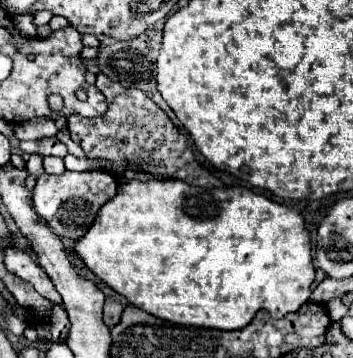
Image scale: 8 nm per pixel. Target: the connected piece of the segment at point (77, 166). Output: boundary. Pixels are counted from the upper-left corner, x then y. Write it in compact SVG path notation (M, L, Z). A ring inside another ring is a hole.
M67 154L67 156L63 158L63 162L65 162L65 168L67 168L67 170L75 170L75 172L85 172L85 170L93 168L93 164L89 164L89 160L77 158L77 156L73 156L73 154Z

